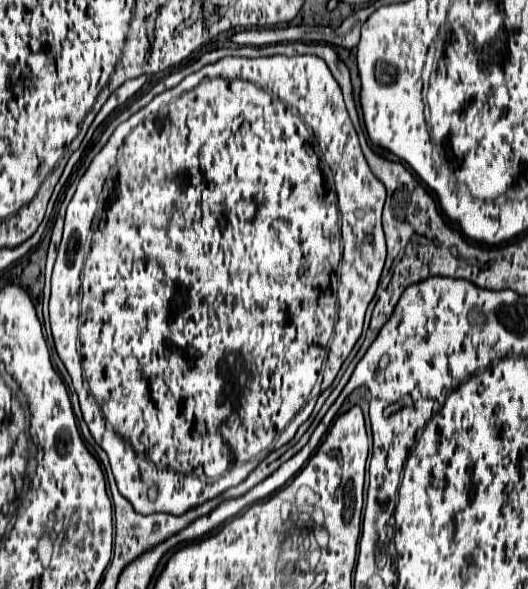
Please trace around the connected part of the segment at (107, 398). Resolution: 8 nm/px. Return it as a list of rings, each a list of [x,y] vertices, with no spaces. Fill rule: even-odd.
[[[318,56],[222,58],[186,76],[176,88],[158,94],[148,106],[117,126],[79,179],[68,204],[64,238],[51,276],[49,316],[54,344],[80,398],[82,416],[94,440],[110,458],[120,494],[138,514],[184,514],[188,508],[240,484],[256,468],[256,456],[268,446],[274,444],[280,448],[294,438],[298,426],[312,414],[320,392],[332,384],[324,382],[324,362],[338,374],[342,362],[362,334],[364,314],[374,298],[387,255],[380,222],[384,200],[384,184],[374,178],[362,156],[340,86],[332,78],[326,62]],[[90,250],[92,258],[100,258],[100,266],[116,266],[116,280],[96,280],[86,272]],[[80,272],[86,272],[86,290],[82,288]],[[314,386],[316,398],[312,396]],[[150,490],[156,490],[154,498],[150,498]]]

